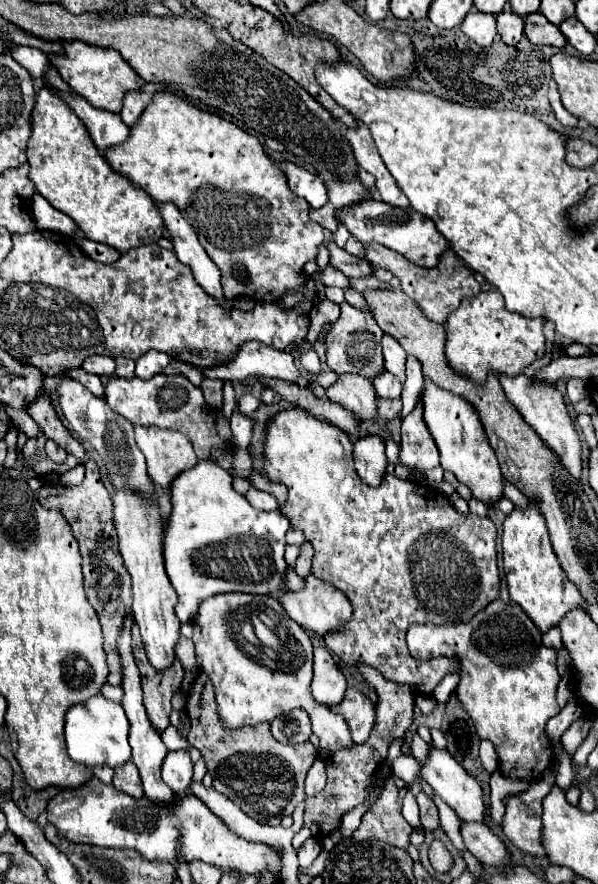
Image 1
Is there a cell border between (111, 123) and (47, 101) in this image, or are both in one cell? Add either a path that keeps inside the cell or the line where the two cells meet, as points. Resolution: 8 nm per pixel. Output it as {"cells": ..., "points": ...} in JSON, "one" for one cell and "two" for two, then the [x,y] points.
{"cells":"two","points":[[49,89],[59,96],[82,120],[90,139],[93,139],[98,151],[104,155]]}

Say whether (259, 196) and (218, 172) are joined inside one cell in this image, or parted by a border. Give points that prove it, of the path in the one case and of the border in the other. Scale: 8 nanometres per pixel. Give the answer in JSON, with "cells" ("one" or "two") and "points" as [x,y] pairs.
{"cells":"one","points":[[241,184]]}

